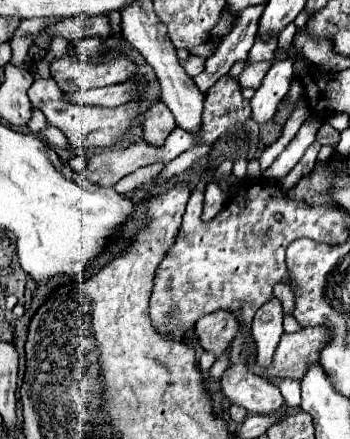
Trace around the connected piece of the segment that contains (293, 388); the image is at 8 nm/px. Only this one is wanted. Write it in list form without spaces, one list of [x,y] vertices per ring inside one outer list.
[[[277,380],[277,382],[273,382],[279,390],[281,390],[281,394],[283,394],[283,398],[285,398],[285,404],[289,406],[289,408],[299,408],[299,404],[301,404],[301,396],[299,396],[299,382],[297,380]]]

